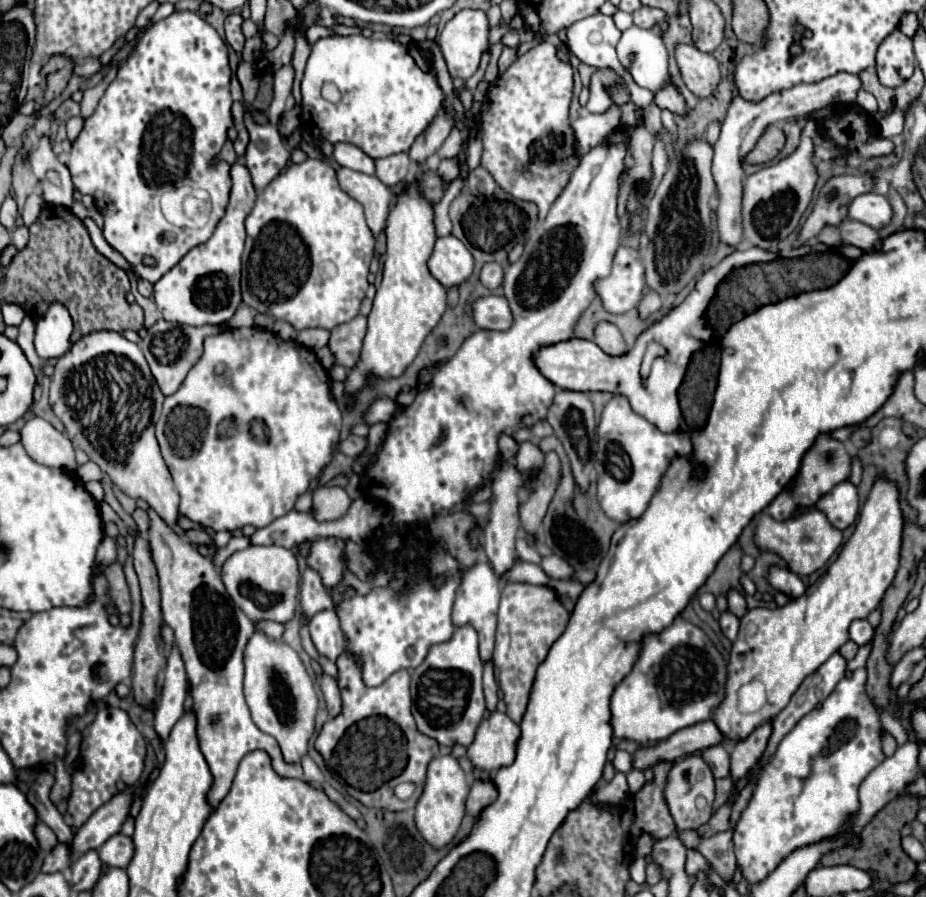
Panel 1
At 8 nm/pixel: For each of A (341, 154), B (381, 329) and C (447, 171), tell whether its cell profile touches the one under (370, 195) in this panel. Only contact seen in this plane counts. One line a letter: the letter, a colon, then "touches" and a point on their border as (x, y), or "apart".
A: touches (357, 171)
B: touches (388, 212)
C: apart

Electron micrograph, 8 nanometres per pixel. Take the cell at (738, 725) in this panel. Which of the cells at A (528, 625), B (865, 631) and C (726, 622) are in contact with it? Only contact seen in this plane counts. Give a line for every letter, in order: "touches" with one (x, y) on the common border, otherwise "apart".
A: apart
B: touches (850, 624)
C: touches (738, 630)

